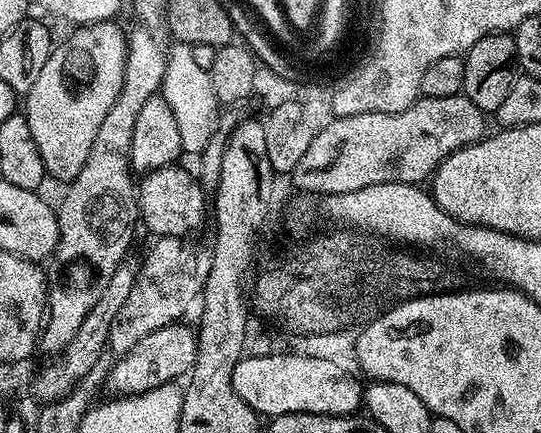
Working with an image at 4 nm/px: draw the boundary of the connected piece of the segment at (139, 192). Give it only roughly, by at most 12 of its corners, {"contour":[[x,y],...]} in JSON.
{"contour":[[180,164],[140,178],[142,226],[188,238],[207,217],[198,182]]}

